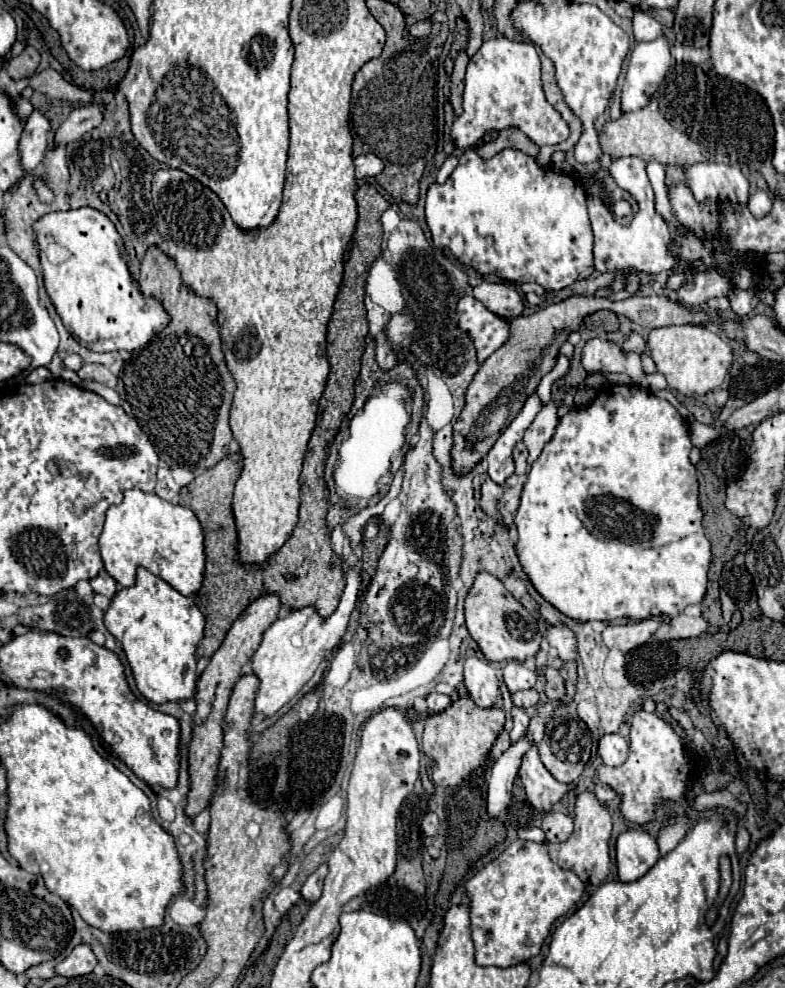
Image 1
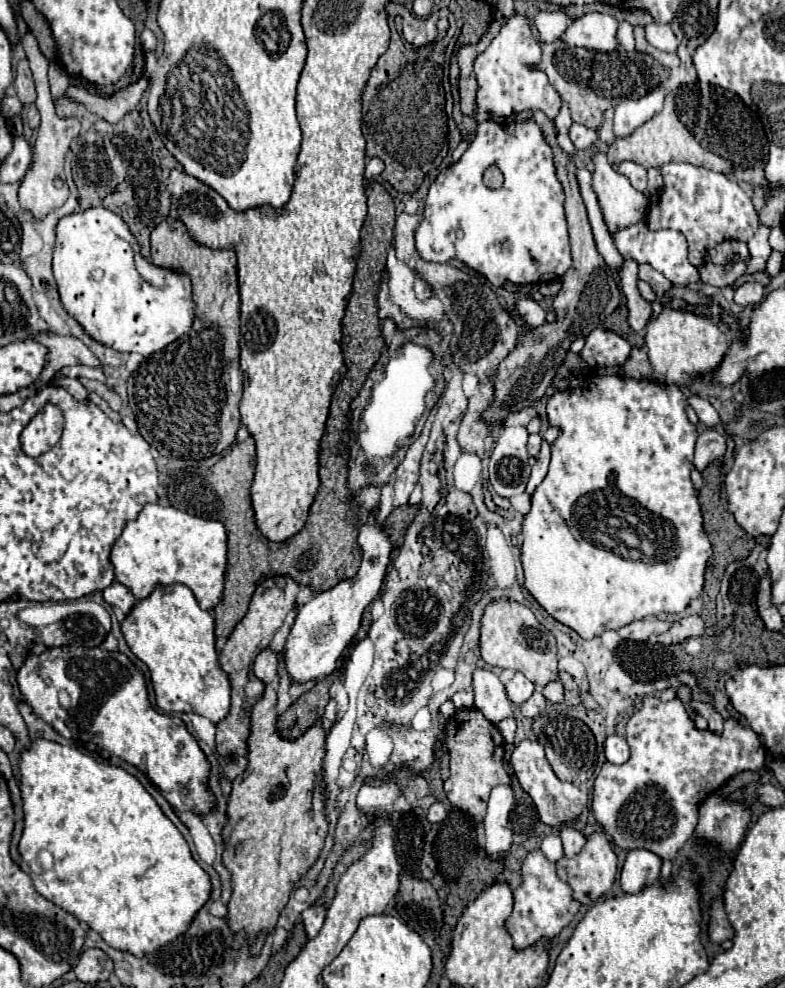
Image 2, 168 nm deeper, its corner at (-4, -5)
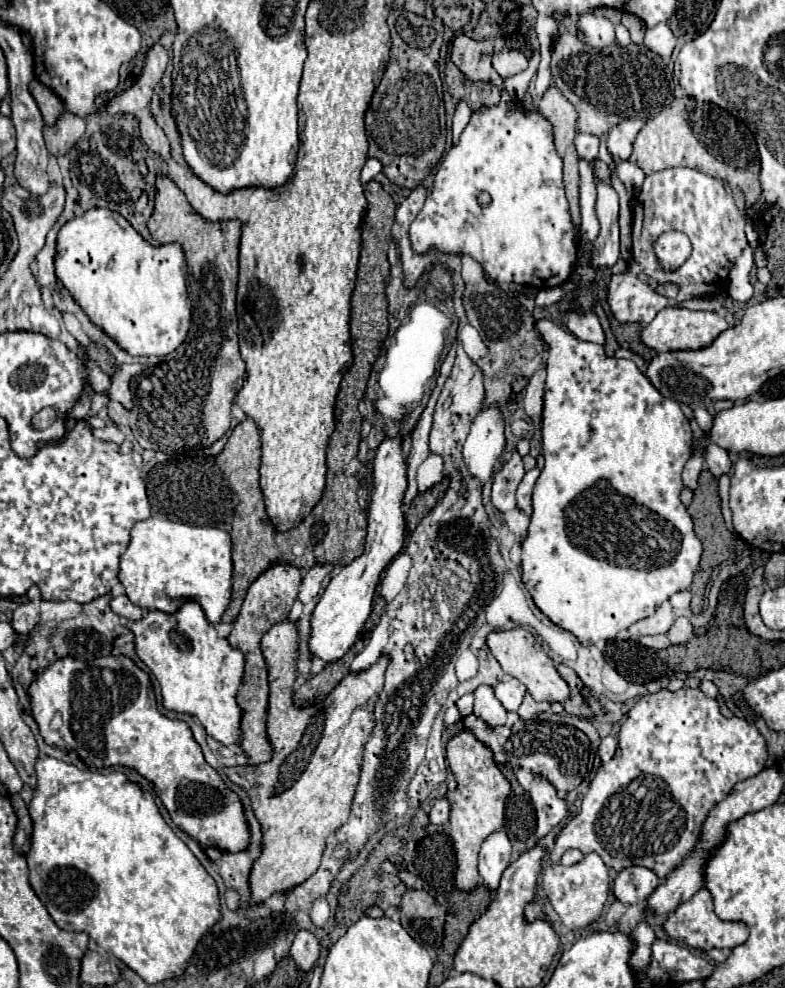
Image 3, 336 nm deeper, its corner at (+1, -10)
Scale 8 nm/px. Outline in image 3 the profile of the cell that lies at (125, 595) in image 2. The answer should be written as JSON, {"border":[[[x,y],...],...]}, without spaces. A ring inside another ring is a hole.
{"border":[[[126,595],[114,597],[114,599],[110,601],[110,607],[112,607],[112,611],[114,611],[116,615],[126,617],[126,619],[132,619],[132,621],[136,621],[136,619],[140,619],[140,617],[144,615],[144,611],[142,611],[138,605],[134,605]]]}

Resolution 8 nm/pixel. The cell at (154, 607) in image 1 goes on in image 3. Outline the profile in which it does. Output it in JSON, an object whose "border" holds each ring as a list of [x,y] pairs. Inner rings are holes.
{"border":[[[184,601],[176,613],[148,611],[142,619],[128,621],[128,629],[134,633],[136,655],[160,683],[162,705],[168,711],[194,715],[210,737],[236,745],[242,735],[236,691],[242,681],[244,655],[216,635],[202,607],[196,601]]]}

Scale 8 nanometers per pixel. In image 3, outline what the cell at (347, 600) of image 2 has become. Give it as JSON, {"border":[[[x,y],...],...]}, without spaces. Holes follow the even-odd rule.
{"border":[[[398,437],[386,439],[378,447],[374,457],[374,489],[368,509],[364,553],[330,579],[330,585],[324,589],[322,597],[318,599],[318,605],[312,611],[308,639],[310,655],[312,659],[322,659],[326,665],[338,661],[356,641],[360,629],[364,627],[372,611],[372,601],[380,575],[404,545],[404,513],[400,505],[406,491],[406,461],[402,459],[400,447],[402,441]]]}

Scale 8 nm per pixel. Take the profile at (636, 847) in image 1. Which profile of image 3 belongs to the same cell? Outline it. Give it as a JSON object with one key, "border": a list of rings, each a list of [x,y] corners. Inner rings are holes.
{"border":[[[626,867],[614,879],[614,895],[624,905],[640,905],[660,885],[658,875],[648,867]]]}

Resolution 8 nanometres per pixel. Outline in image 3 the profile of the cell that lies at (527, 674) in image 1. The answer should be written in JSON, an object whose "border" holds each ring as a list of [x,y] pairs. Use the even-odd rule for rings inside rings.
{"border":[[[506,677],[504,681],[500,681],[500,683],[494,687],[494,693],[496,693],[496,697],[502,701],[502,705],[506,707],[506,711],[516,711],[516,709],[522,705],[526,687],[524,687],[518,679]]]}

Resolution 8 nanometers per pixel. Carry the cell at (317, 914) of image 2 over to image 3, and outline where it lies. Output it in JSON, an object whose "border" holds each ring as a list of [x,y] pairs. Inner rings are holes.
{"border":[[[300,929],[296,933],[296,939],[292,943],[292,949],[290,949],[296,965],[302,969],[302,971],[310,971],[312,965],[318,961],[320,957],[320,945],[318,945],[318,937],[308,931],[308,929]]]}

